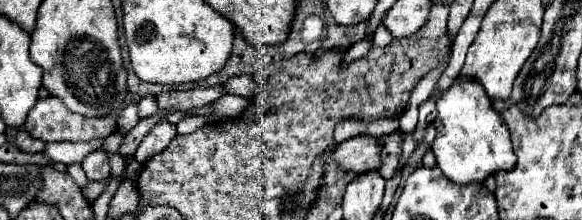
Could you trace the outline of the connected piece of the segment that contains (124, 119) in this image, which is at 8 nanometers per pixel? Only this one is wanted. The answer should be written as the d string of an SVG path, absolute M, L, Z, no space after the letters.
M128 104L120 116L118 116L118 132L124 136L128 134L134 126L138 124L138 106L136 104Z

